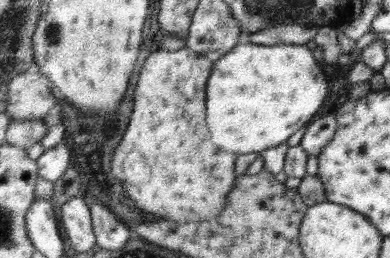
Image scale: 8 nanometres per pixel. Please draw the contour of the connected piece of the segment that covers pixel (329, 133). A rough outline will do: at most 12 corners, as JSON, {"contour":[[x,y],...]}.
{"contour":[[334,112],[308,125],[299,143],[317,156],[337,131]]}

